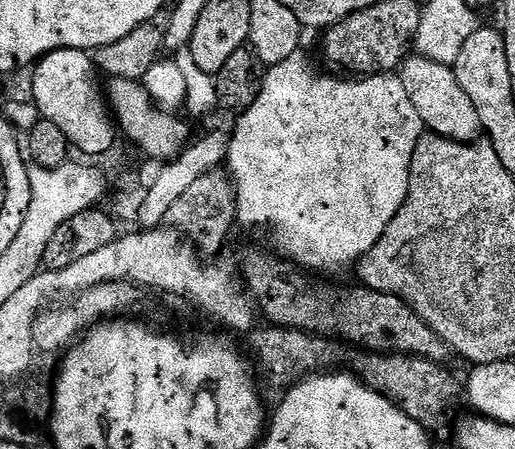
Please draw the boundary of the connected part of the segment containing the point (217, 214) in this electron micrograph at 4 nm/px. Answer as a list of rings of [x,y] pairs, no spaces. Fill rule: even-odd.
[[[218,168],[194,181],[170,207],[163,224],[185,235],[200,253],[215,255],[237,224],[236,198],[228,173]]]

